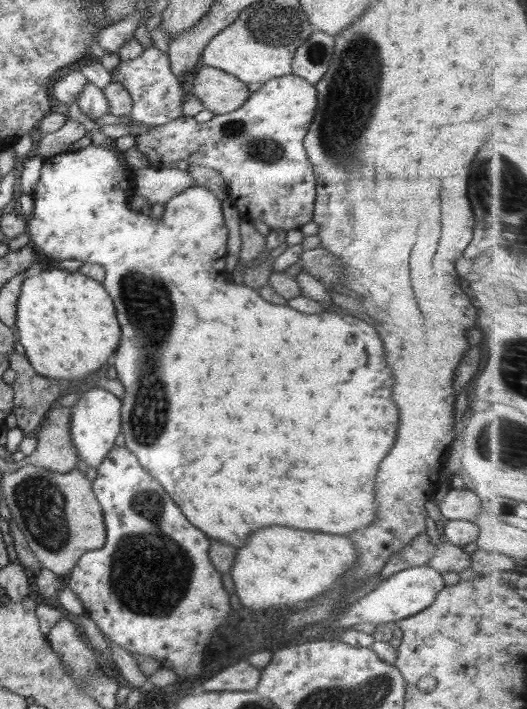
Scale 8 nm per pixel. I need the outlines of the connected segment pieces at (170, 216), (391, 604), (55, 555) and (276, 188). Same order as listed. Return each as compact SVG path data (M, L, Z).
M90 144L86 148L46 157L40 178L34 190L34 210L28 217L28 234L36 250L50 259L64 260L81 258L84 263L100 264L104 267L104 288L112 296L116 306L116 316L120 322L120 344L116 350L116 374L124 386L121 398L121 430L124 446L136 455L142 468L149 472L170 494L170 498L180 506L186 519L196 526L206 537L226 542L231 546L242 546L246 536L262 526L280 524L304 530L318 530L328 534L348 536L362 526L375 520L374 476L378 464L392 448L392 440L398 431L398 408L392 402L392 370L384 362L382 340L368 322L354 316L338 316L326 310L318 314L302 314L290 306L271 304L262 300L258 292L243 284L230 284L224 276L227 254L228 229L222 214L221 200L208 188L192 185L184 192L173 196L164 205L164 216L152 220L150 216L130 208L134 196L132 190L132 168L124 169L116 152L106 147Z
M427 565L402 570L383 580L370 593L356 600L346 610L340 622L350 628L360 622L377 625L388 624L388 622L393 624L396 620L404 620L428 608L435 601L436 595L445 587L444 584L441 573Z
M24 464L15 472L2 475L1 493L15 526L22 532L36 560L59 578L69 576L85 552L105 546L107 531L102 509L92 490L91 475L80 469L52 472L48 468Z
M294 73L270 79L249 96L235 111L214 115L208 122L200 123L191 116L183 116L166 124L156 125L142 135L134 137L136 150L144 154L149 167L166 168L184 160L188 165L214 170L226 180L232 206L246 221L256 220L274 230L300 229L313 220L316 202L316 175L304 150L304 136L310 128L318 106L315 86Z

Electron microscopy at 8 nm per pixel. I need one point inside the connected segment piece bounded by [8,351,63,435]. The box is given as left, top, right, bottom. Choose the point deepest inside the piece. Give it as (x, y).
(34, 395)

